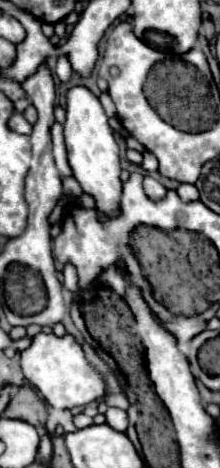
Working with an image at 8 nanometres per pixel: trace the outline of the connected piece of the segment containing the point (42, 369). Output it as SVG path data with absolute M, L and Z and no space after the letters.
M35 334L31 338L29 348L21 352L21 368L29 384L43 394L43 398L53 408L75 408L75 406L87 406L89 402L105 396L105 382L99 372L91 368L91 364L85 360L85 354L81 346L75 342L73 336L57 338L55 334Z

